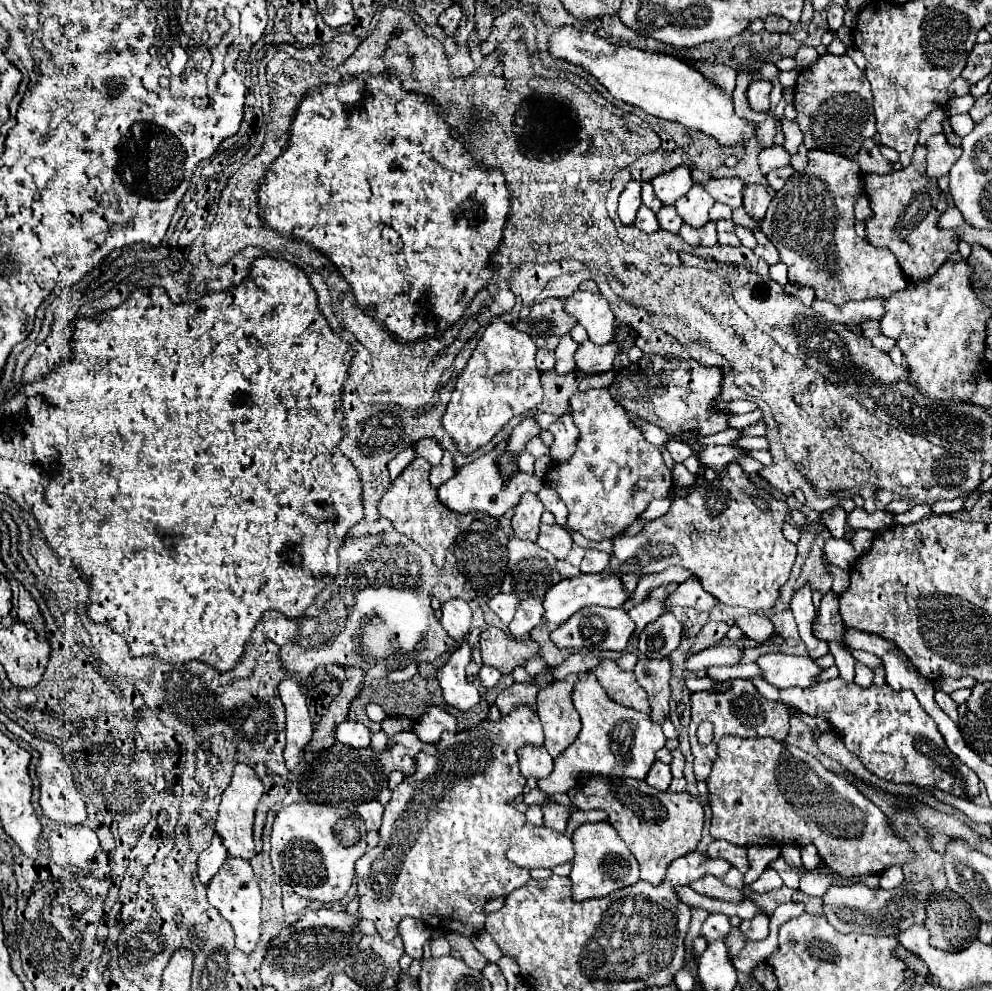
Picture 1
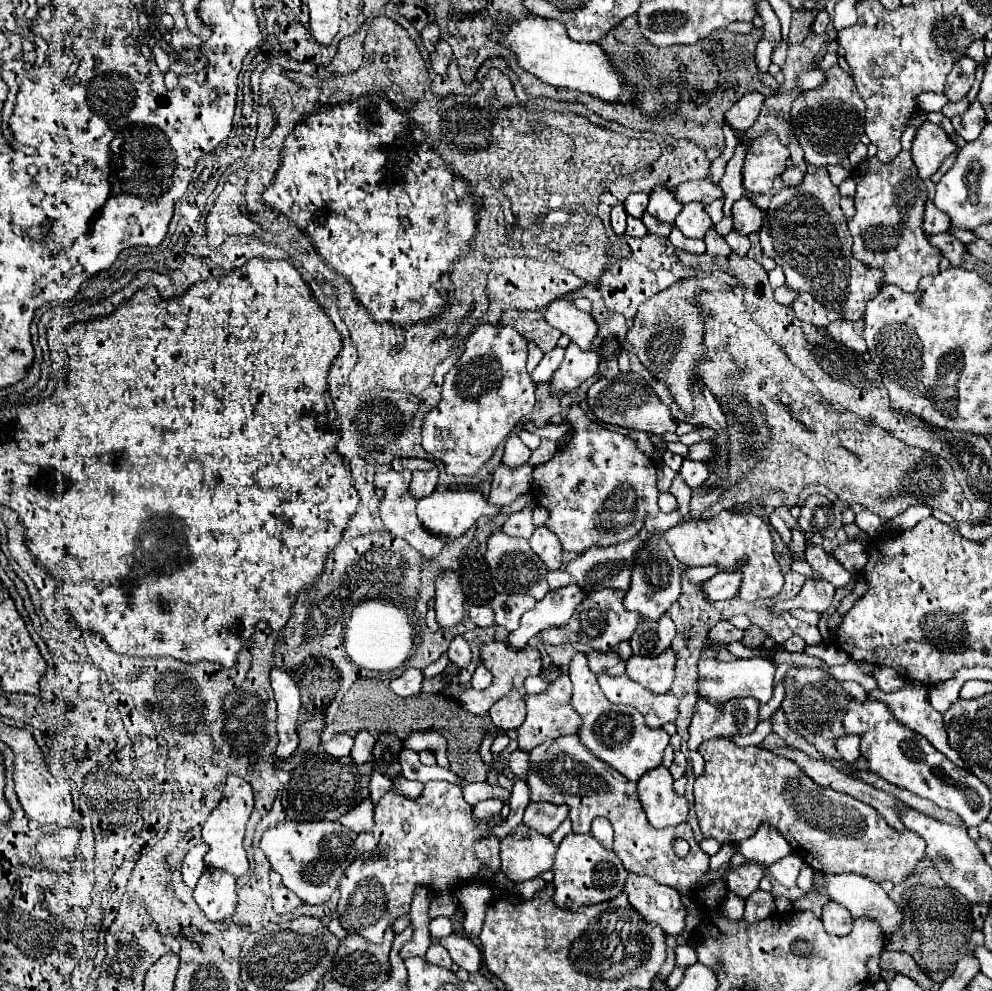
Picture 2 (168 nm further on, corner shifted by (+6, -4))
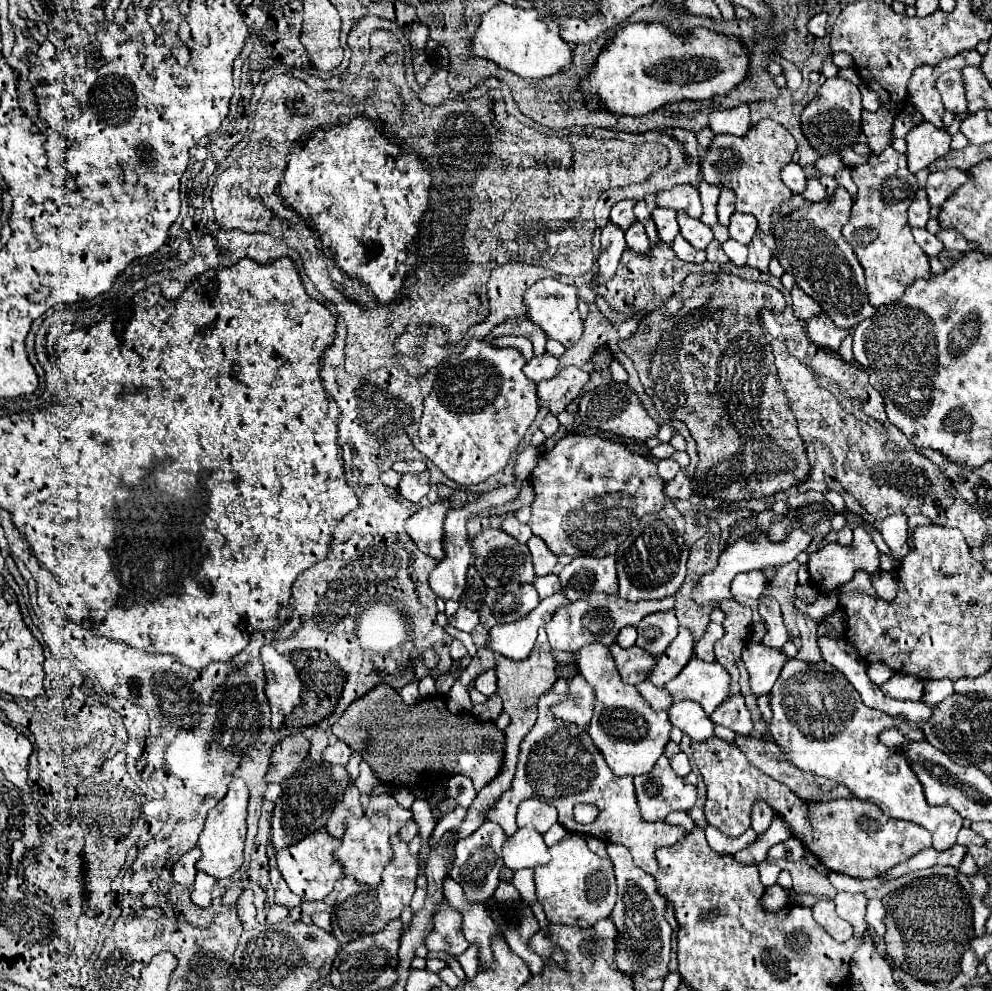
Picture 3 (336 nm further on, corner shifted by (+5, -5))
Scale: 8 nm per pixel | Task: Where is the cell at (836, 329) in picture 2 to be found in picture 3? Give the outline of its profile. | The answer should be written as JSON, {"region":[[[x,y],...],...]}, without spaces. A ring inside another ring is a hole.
{"region":[[[823,314],[823,316],[817,316],[815,320],[807,322],[807,334],[815,344],[819,344],[823,348],[829,348],[831,352],[837,352],[843,338],[849,336],[851,330],[839,330],[833,324],[833,320],[827,314]]]}

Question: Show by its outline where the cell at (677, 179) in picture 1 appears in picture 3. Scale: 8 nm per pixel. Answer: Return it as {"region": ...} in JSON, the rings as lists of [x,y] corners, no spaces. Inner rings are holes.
{"region":[[[655,208],[653,210],[653,220],[659,232],[659,240],[671,244],[673,238],[679,234],[679,224],[675,218],[675,210],[667,210],[667,208]]]}

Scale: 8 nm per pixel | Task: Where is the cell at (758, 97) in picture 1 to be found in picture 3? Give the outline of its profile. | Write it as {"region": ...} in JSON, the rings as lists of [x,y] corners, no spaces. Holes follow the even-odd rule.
{"region":[[[739,104],[731,110],[717,110],[709,116],[709,126],[715,134],[743,136],[751,128],[751,114],[747,104]]]}

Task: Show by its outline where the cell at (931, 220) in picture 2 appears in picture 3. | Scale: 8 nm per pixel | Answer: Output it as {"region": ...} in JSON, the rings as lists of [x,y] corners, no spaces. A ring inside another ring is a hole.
{"region":[[[919,188],[917,196],[915,196],[915,200],[913,200],[913,204],[911,204],[909,212],[907,212],[909,214],[911,228],[925,228],[927,226],[927,220],[931,218],[929,216],[929,210],[931,210],[931,204],[927,200],[927,194],[925,194],[923,188]]]}

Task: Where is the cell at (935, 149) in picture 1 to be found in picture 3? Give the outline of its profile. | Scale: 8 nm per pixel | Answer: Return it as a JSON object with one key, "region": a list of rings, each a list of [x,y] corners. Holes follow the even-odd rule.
{"region":[[[921,122],[907,134],[907,166],[913,174],[929,168],[935,160],[949,152],[951,134],[935,128],[931,122]]]}

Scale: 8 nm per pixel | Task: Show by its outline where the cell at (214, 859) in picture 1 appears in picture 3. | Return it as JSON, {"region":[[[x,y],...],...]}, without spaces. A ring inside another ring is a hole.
{"region":[[[195,846],[193,850],[189,850],[187,854],[183,854],[175,864],[173,864],[173,878],[183,884],[183,886],[193,886],[195,880],[195,862],[201,858],[201,850]]]}

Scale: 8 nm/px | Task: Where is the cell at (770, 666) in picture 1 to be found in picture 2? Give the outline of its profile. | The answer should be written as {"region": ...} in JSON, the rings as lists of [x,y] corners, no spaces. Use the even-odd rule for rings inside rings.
{"region":[[[704,657],[698,661],[698,685],[696,693],[710,703],[726,703],[736,697],[754,697],[760,703],[768,703],[772,697],[772,681],[774,681],[776,665],[768,659],[734,659],[734,661],[718,661]]]}

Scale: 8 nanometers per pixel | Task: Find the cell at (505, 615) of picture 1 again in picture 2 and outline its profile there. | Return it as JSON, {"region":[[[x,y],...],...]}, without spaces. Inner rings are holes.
{"region":[[[470,607],[470,621],[478,627],[490,627],[494,623],[494,611],[490,607]]]}

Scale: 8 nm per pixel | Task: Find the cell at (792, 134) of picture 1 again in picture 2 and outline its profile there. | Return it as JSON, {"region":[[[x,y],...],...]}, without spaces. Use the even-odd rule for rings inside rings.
{"region":[[[774,131],[758,135],[752,141],[744,133],[738,133],[738,141],[746,145],[742,185],[748,197],[768,193],[772,189],[772,181],[786,169],[786,159],[790,157],[788,147],[778,141]]]}

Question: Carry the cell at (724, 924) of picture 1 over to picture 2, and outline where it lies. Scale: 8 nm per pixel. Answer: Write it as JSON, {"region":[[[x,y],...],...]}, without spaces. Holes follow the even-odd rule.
{"region":[[[684,943],[676,947],[676,967],[690,967],[696,963],[696,951]]]}

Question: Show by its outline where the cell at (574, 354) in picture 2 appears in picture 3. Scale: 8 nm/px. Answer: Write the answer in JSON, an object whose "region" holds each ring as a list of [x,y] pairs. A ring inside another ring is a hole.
{"region":[[[567,366],[557,376],[553,376],[551,380],[543,380],[537,386],[539,400],[549,408],[553,416],[557,416],[567,408],[569,402],[579,398],[581,388],[587,380],[589,380],[589,372],[577,366]]]}

